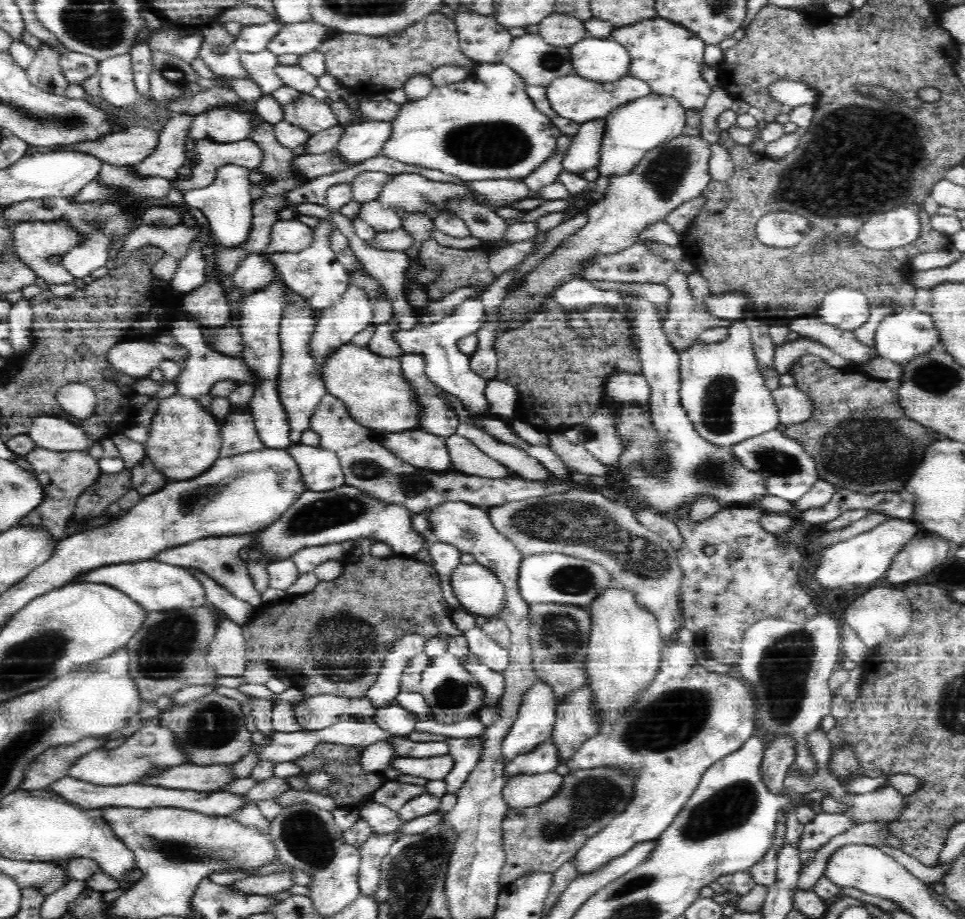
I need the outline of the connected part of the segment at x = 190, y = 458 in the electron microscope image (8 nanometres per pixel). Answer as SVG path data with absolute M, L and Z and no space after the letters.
M170 394L151 420L150 440L145 443L147 458L169 481L195 479L208 472L221 457L221 425L194 399Z

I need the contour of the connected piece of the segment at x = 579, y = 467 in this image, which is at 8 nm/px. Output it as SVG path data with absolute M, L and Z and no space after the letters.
M547 433L550 439L550 447L568 467L576 473L590 476L607 476L611 469L603 466L594 459L582 446L572 443L565 433Z

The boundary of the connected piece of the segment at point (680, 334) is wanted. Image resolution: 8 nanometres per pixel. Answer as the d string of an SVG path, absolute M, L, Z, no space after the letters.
M674 268L674 272L664 280L663 284L670 292L669 315L663 322L661 329L674 351L683 351L698 342L699 334L714 326L728 327L729 320L715 317L704 311L702 305L692 301L688 291L686 272Z

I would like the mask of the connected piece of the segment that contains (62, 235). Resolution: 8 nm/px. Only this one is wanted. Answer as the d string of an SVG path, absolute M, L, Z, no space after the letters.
M67 214L52 220L22 220L14 225L12 243L16 254L36 273L37 277L43 278L49 286L73 283L75 277L63 265L48 262L48 257L65 255L71 248L90 240L90 237L82 233Z

